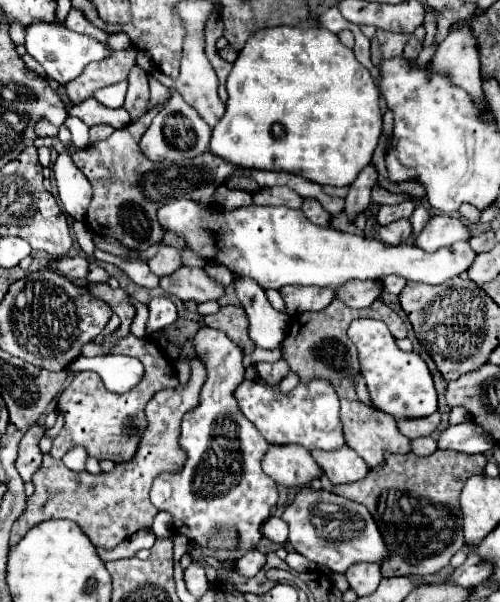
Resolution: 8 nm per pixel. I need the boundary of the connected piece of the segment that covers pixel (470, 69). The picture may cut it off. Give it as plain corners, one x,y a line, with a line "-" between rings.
467,23
449,33
449,37
439,43
437,53
431,59
431,67
433,71
447,75
457,87
463,87
467,93
471,93
475,103
481,103
483,89
479,81
479,49
477,39

